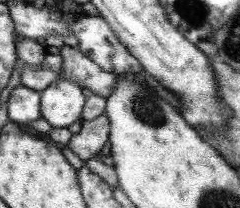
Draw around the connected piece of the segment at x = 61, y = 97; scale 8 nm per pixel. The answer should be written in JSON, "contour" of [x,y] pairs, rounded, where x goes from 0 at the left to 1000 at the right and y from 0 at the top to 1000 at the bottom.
{"contour":[[[238,385],[167,442],[171,563],[221,615],[279,615],[342,563],[354,457],[296,385]]]}

